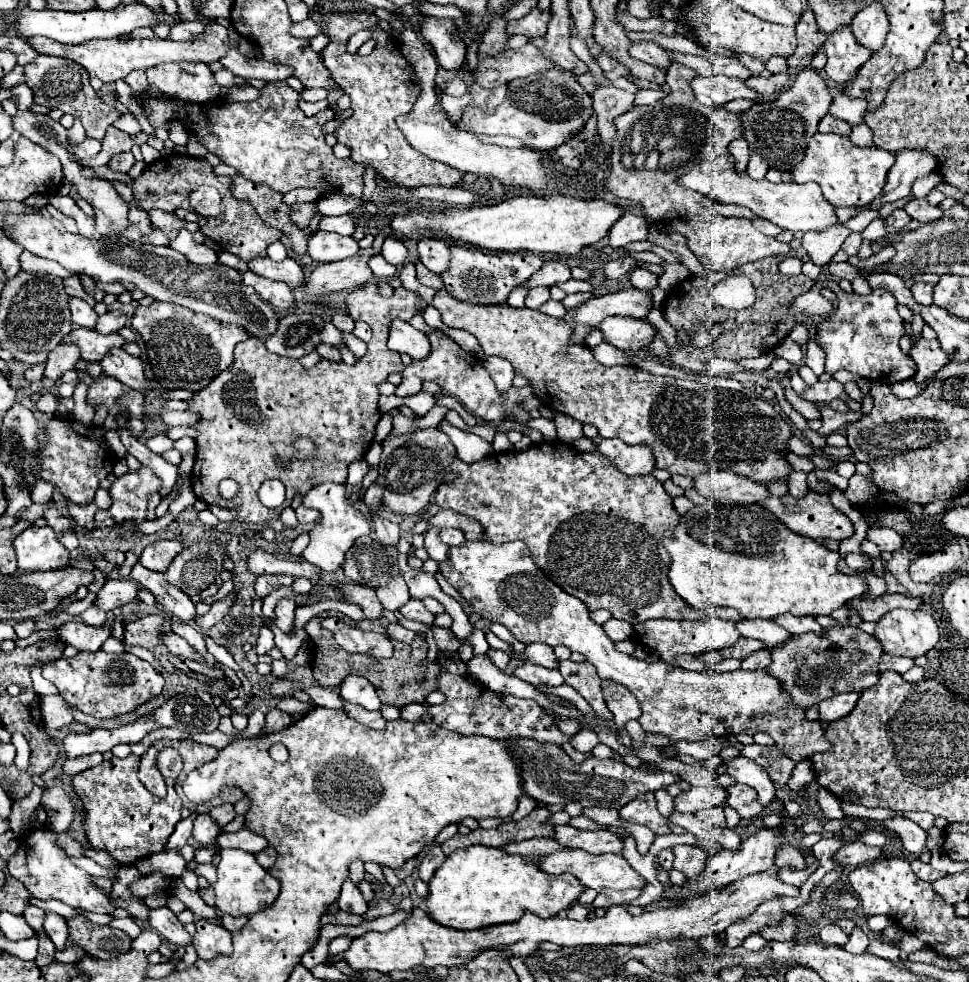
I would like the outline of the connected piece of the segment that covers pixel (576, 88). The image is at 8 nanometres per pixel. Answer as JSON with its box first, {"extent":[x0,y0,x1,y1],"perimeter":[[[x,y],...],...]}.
{"extent":[456,68,592,150],"perimeter":[[[552,68],[538,76],[534,74],[512,80],[504,102],[492,114],[478,106],[466,106],[456,128],[486,136],[512,136],[532,150],[552,150],[564,144],[572,132],[582,130],[592,114],[592,100],[576,82],[576,76],[572,72]]]}

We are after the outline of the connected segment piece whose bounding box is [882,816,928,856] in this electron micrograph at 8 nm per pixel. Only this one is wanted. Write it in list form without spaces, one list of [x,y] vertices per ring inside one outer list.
[[[898,816],[898,818],[888,818],[888,820],[884,820],[882,824],[884,824],[886,830],[896,832],[896,834],[902,838],[904,848],[906,848],[910,854],[920,856],[924,850],[928,850],[928,848],[926,848],[926,832],[924,832],[918,824],[914,824],[912,820]]]

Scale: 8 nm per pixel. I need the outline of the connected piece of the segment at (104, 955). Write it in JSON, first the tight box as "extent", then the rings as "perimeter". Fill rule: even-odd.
{"extent":[68,916,132,960],"perimeter":[[[76,916],[68,920],[68,928],[70,928],[68,946],[76,942],[82,948],[86,948],[86,952],[94,958],[102,958],[102,960],[116,958],[128,952],[132,946],[132,940],[126,932],[110,925],[92,924],[86,916]]]}

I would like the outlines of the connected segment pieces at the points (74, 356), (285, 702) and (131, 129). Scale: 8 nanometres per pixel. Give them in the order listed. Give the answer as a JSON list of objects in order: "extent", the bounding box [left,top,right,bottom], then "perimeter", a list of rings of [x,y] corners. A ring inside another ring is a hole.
[{"extent":[44,344,80,382],"perimeter":[[[58,344],[50,354],[44,370],[44,378],[50,382],[56,382],[62,378],[66,370],[72,370],[76,360],[80,358],[80,352],[72,344]]]},{"extent":[276,696,308,714],"perimeter":[[[284,696],[284,698],[278,702],[276,708],[278,708],[278,710],[284,710],[284,712],[288,712],[288,714],[294,714],[294,712],[308,712],[308,704],[298,702],[298,700],[292,698],[292,696]]]},{"extent":[116,114,140,134],"perimeter":[[[124,114],[118,122],[116,122],[116,128],[124,130],[126,134],[138,134],[140,132],[140,124],[136,122],[136,118],[132,114]]]}]

